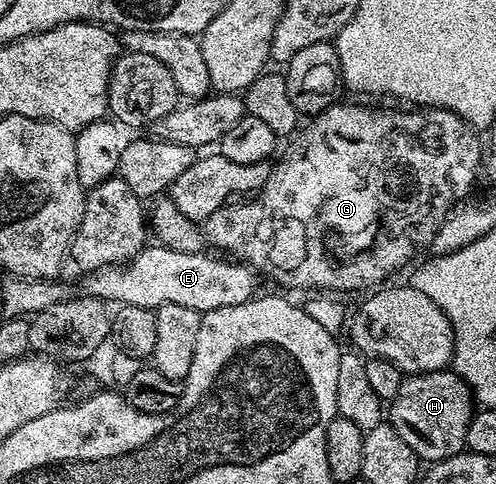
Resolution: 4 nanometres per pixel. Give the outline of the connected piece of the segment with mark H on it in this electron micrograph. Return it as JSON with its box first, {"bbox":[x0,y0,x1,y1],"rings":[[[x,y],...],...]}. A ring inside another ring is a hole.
{"bbox":[389,369,476,463],"rings":[[[453,369],[433,370],[423,374],[407,373],[398,386],[398,395],[389,406],[389,421],[404,440],[404,444],[408,444],[408,448],[412,448],[412,452],[416,452],[416,456],[423,463],[442,462],[445,458],[451,458],[466,450],[466,433],[468,424],[476,413],[476,403],[470,385],[459,374],[455,374]]]}

